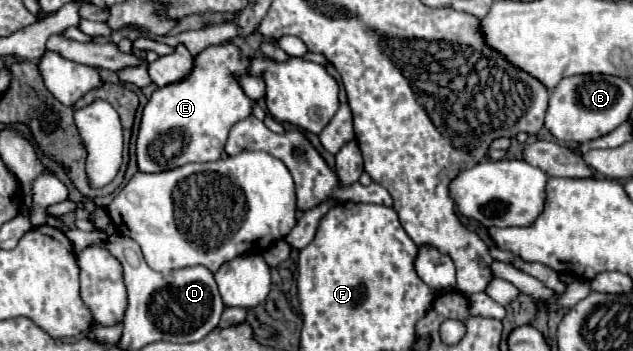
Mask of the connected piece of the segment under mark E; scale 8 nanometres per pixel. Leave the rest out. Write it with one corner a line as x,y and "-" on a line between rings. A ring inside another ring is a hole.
232,42
216,44
216,46
208,46
194,58
194,68
184,80
172,82
164,88
154,90
152,98
148,100
142,112
142,124
140,124
140,134
136,142
140,172
162,172
162,170
184,166
188,162
218,160
224,152
224,144
228,140
230,128
238,120
248,118
254,108
254,102
244,94
238,82
240,74
248,74
248,68
250,68
250,58
244,56
236,44

